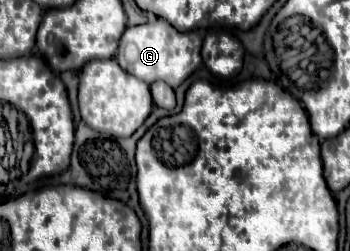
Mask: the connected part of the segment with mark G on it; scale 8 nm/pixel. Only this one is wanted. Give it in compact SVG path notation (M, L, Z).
M153 17L145 25L125 29L115 59L121 69L149 85L155 81L165 81L177 89L201 65L201 43L203 39L197 31L179 33L167 21Z

